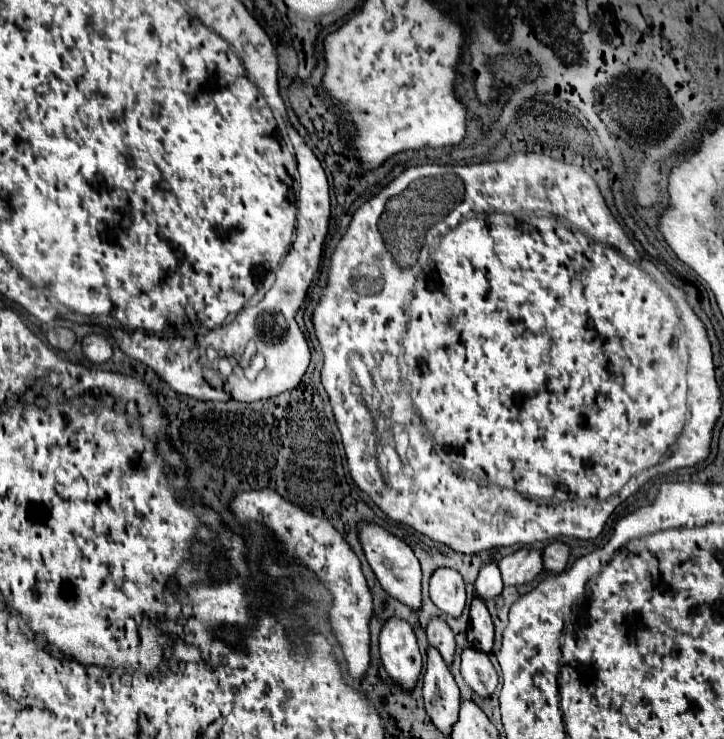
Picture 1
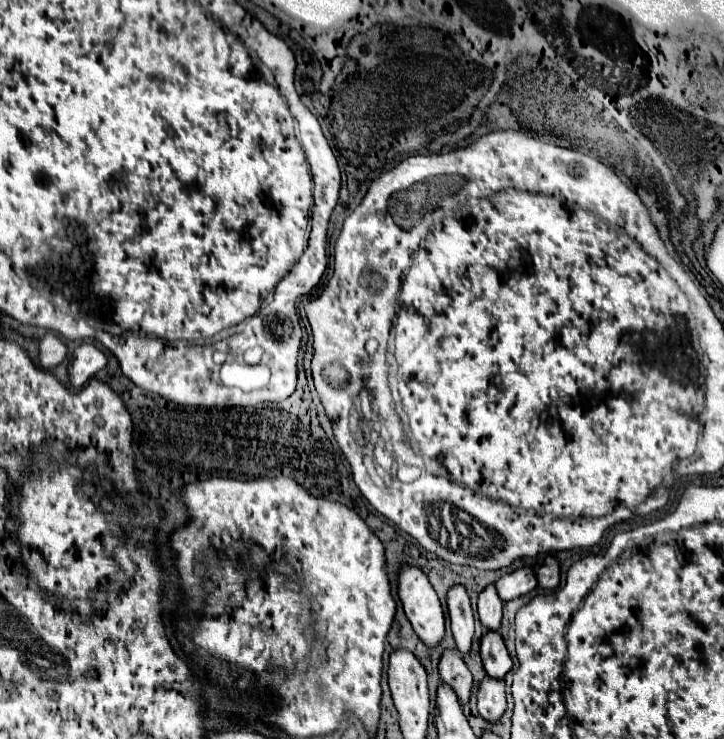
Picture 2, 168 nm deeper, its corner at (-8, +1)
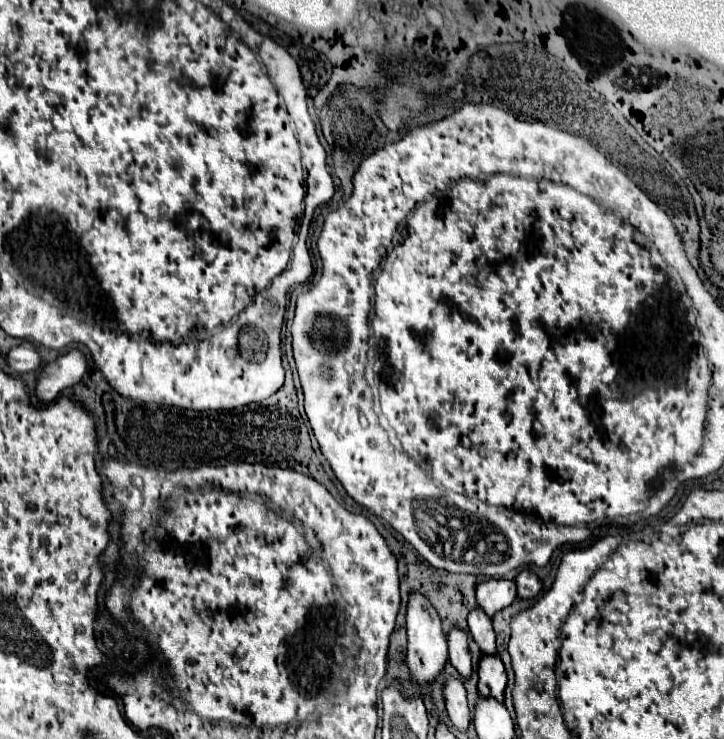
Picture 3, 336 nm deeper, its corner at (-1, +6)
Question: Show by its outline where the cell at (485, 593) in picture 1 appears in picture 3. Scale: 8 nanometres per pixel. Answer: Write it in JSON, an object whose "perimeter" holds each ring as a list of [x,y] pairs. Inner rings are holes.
{"perimeter":[[[474,608],[470,612],[470,618],[468,618],[468,628],[470,628],[470,634],[472,634],[474,642],[478,644],[480,652],[486,654],[486,656],[494,656],[496,654],[496,644],[494,644],[492,620],[488,620],[486,614],[482,614],[482,610]]]}

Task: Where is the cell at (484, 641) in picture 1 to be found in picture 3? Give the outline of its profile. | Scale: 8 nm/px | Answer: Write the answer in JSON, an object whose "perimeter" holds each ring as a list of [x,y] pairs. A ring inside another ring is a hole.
{"perimeter":[[[498,656],[482,658],[478,668],[478,692],[482,698],[494,698],[504,702],[504,688],[506,688],[506,670]]]}

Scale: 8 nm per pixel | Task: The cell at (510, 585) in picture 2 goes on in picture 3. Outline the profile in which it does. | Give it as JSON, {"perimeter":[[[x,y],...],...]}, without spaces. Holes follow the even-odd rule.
{"perimeter":[[[504,578],[486,580],[476,590],[478,608],[482,608],[488,618],[510,606],[514,598],[516,598],[516,586],[512,580],[504,580]]]}

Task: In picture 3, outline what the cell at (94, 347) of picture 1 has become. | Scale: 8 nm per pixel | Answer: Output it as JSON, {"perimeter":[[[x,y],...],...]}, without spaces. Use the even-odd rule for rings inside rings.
{"perimeter":[[[70,350],[46,364],[36,382],[36,396],[40,402],[52,402],[62,390],[80,382],[86,372],[86,358],[80,350]]]}

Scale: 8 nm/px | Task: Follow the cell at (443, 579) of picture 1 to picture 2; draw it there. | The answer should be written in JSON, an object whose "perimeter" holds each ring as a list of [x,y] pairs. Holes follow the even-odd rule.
{"perimeter":[[[453,585],[447,591],[447,609],[457,649],[467,655],[473,639],[473,609],[463,585]]]}

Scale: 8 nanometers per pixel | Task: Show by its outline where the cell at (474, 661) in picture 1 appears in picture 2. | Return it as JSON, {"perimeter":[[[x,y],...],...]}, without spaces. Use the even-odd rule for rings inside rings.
{"perimeter":[[[485,677],[477,689],[477,709],[479,715],[495,723],[505,711],[505,681]]]}

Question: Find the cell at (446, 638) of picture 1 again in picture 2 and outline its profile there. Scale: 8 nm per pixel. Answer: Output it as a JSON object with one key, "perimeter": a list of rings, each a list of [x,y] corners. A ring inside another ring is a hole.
{"perimeter":[[[443,649],[443,655],[439,659],[439,675],[445,683],[449,683],[457,691],[461,703],[469,701],[473,677],[461,653],[457,653],[455,649]]]}

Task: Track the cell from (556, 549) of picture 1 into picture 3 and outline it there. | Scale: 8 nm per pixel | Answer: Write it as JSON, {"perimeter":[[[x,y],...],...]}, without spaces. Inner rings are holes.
{"perimeter":[[[522,570],[518,576],[516,576],[516,584],[518,584],[518,592],[516,592],[516,598],[520,600],[528,600],[528,598],[534,598],[540,590],[542,590],[542,582],[538,580],[538,576],[530,570]]]}

